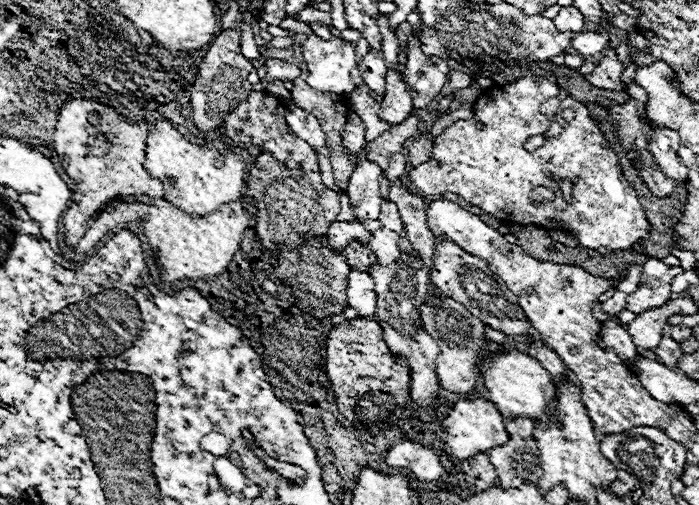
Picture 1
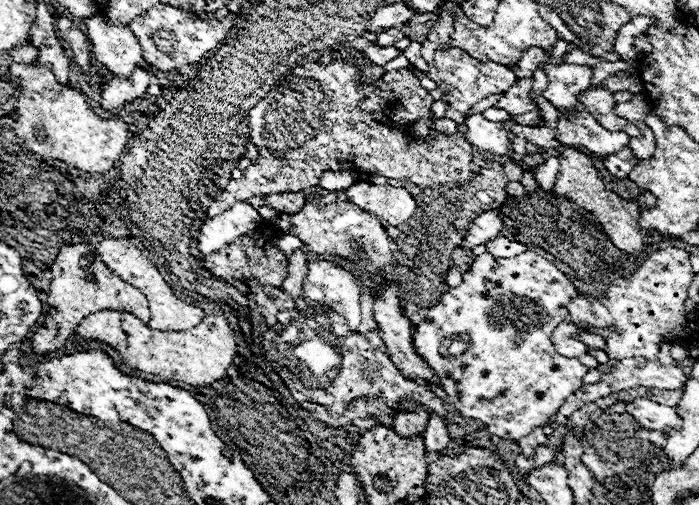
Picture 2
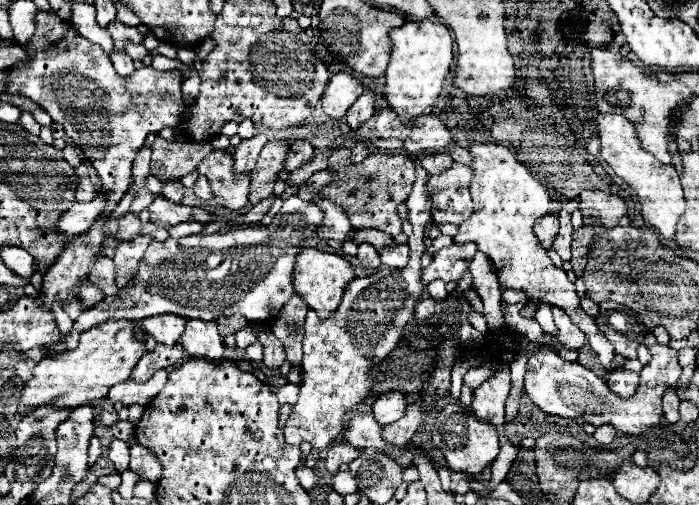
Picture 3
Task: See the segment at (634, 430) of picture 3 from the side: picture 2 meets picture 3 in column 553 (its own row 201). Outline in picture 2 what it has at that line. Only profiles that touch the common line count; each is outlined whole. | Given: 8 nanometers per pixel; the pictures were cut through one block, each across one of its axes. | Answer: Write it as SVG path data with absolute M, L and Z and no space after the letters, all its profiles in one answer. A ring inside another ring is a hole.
M356 182L348 186L344 192L348 200L352 200L362 210L378 216L382 224L398 226L406 222L416 210L416 202L406 188L394 188L388 184L374 186L366 182Z

